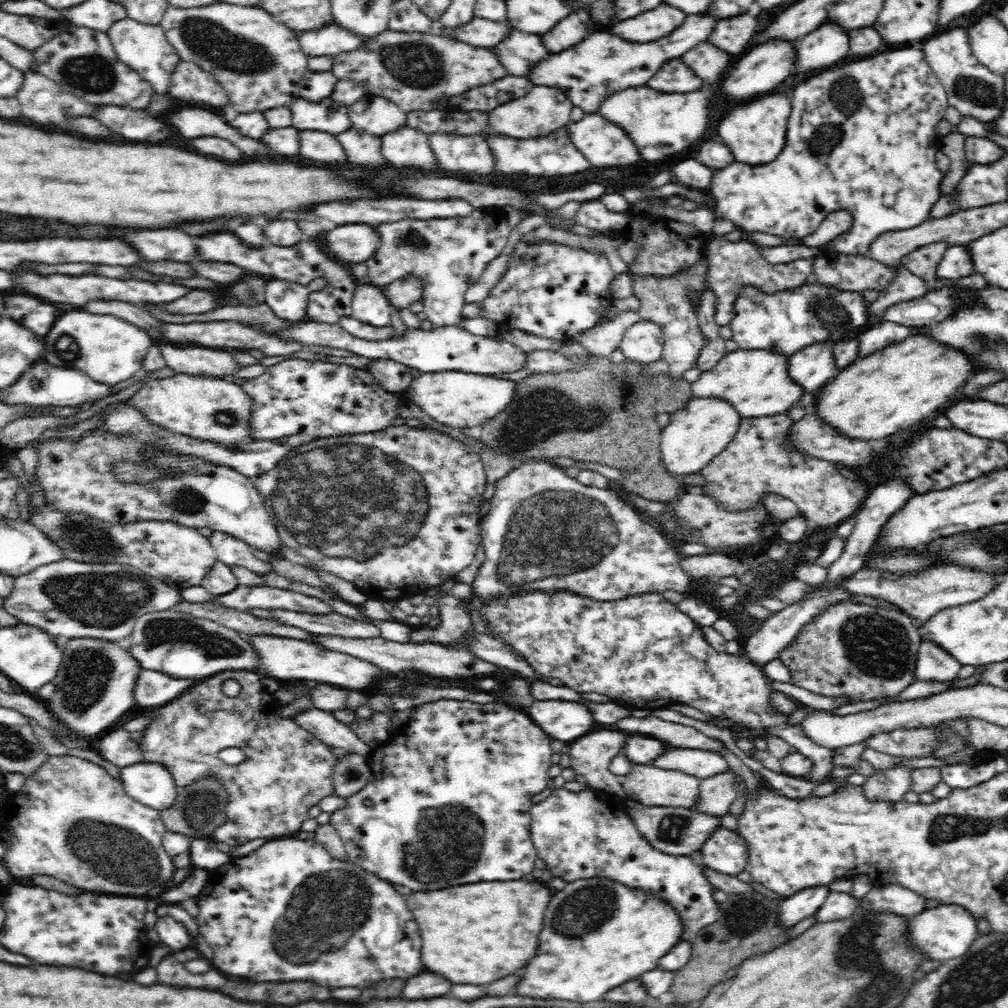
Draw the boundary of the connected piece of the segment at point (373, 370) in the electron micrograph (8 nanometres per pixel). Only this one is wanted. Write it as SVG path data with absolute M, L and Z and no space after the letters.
M374 359L369 368L365 368L381 385L391 393L407 395L410 382L410 368L394 360Z

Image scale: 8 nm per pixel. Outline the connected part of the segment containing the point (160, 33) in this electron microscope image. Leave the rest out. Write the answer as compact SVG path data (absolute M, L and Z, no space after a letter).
M127 16L114 22L106 33L112 41L117 57L124 64L127 64L131 69L138 72L144 80L147 80L156 93L168 90L170 74L172 74L174 66L180 62L181 58L168 42L161 25L142 24Z

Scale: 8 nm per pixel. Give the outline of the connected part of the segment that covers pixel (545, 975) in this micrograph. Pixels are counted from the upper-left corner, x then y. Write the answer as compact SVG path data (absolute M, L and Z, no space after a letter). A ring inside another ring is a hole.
M580 878L568 882L564 890L556 892L550 900L544 918L544 930L540 936L538 956L522 972L522 982L516 988L520 996L556 998L574 1002L600 1000L608 990L638 978L640 974L654 970L658 960L666 956L683 938L685 924L680 914L661 894L630 888L611 878Z

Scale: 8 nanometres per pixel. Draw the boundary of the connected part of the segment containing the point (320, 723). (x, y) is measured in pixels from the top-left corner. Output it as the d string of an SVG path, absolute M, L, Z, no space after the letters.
M312 707L299 710L290 719L294 719L294 723L329 747L344 748L347 753L362 754L365 757L372 748L354 736L354 731L346 723L339 722L331 712Z

